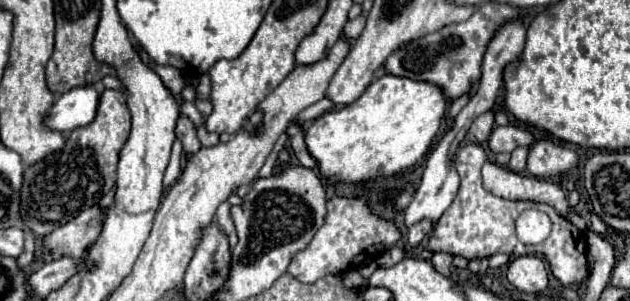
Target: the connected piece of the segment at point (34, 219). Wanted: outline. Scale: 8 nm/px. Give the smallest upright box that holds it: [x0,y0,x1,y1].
[22,89,130,237]

